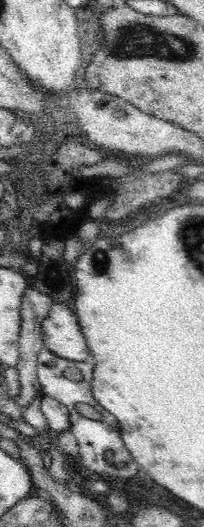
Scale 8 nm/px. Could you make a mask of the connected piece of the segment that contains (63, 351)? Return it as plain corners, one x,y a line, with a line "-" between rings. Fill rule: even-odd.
54,303
41,328
45,347
58,357
70,361
90,360
78,316
68,304

